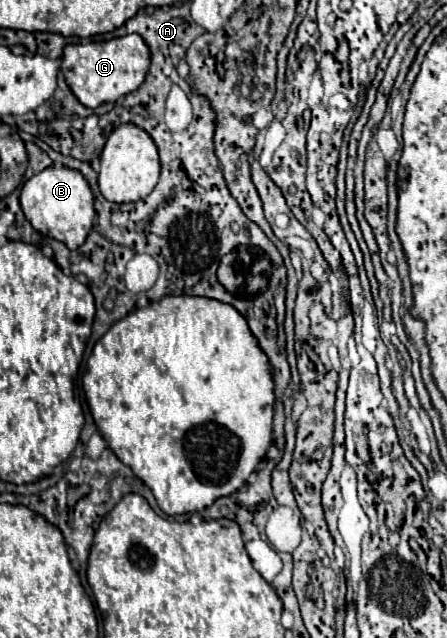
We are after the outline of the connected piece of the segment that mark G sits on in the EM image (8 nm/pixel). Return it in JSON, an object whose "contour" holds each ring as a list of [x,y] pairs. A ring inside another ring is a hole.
{"contour":[[[139,35],[115,37],[103,43],[87,43],[87,45],[67,45],[61,57],[61,71],[73,95],[85,107],[99,107],[103,103],[113,103],[119,97],[135,91],[149,69],[149,47]]]}

